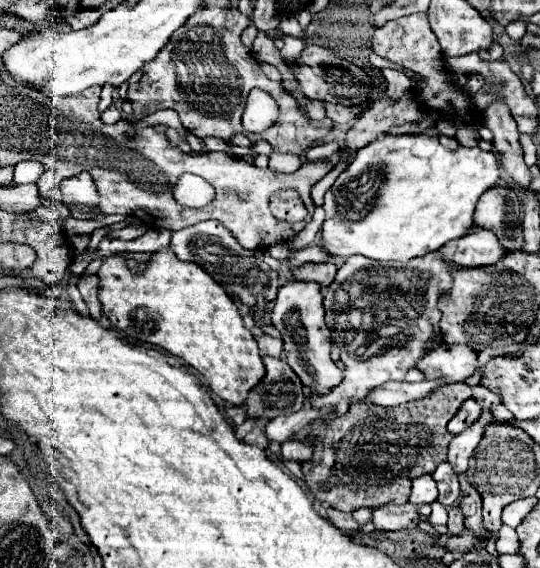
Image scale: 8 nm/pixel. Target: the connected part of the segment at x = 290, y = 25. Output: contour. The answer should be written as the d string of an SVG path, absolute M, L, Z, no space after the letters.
M284 16L282 22L280 22L280 30L284 30L284 34L290 34L290 36L304 40L304 30L300 28L300 24L294 16Z

